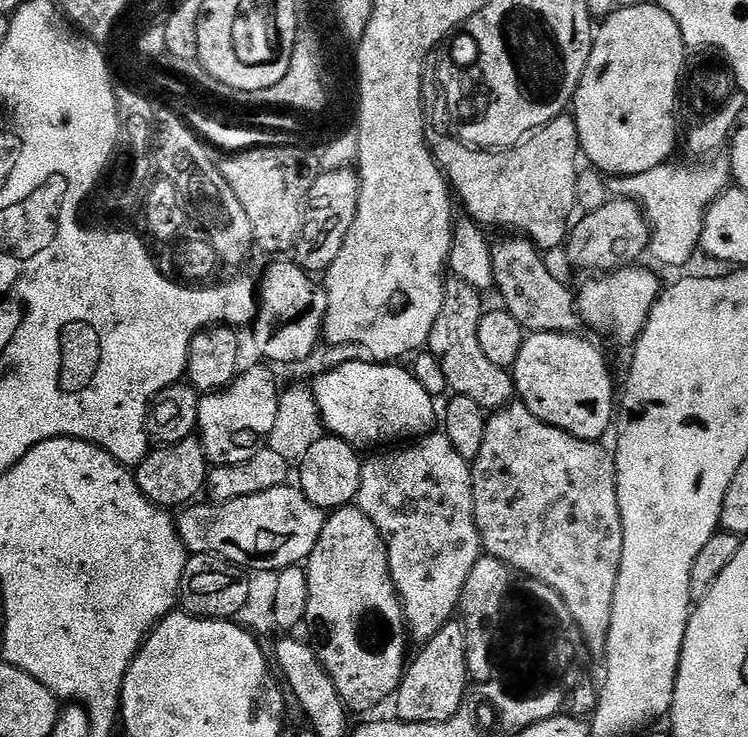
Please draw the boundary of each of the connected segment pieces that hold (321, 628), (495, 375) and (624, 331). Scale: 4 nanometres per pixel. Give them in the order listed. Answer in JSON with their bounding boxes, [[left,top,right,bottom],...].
[[306,506,410,712],[427,276,515,410],[578,266,662,345]]

